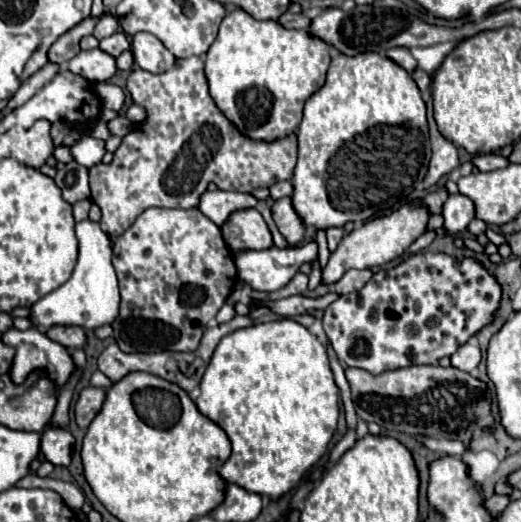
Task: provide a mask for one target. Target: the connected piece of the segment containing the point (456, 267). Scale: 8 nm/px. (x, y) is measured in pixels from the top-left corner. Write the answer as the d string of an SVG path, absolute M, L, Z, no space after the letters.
M418 252L402 260L398 266L380 270L358 292L340 296L324 310L324 332L332 342L342 366L354 366L382 374L382 370L394 370L398 366L412 364L436 364L440 358L454 354L470 336L474 336L498 310L500 286L490 278L490 272L474 258L454 258L448 254Z

